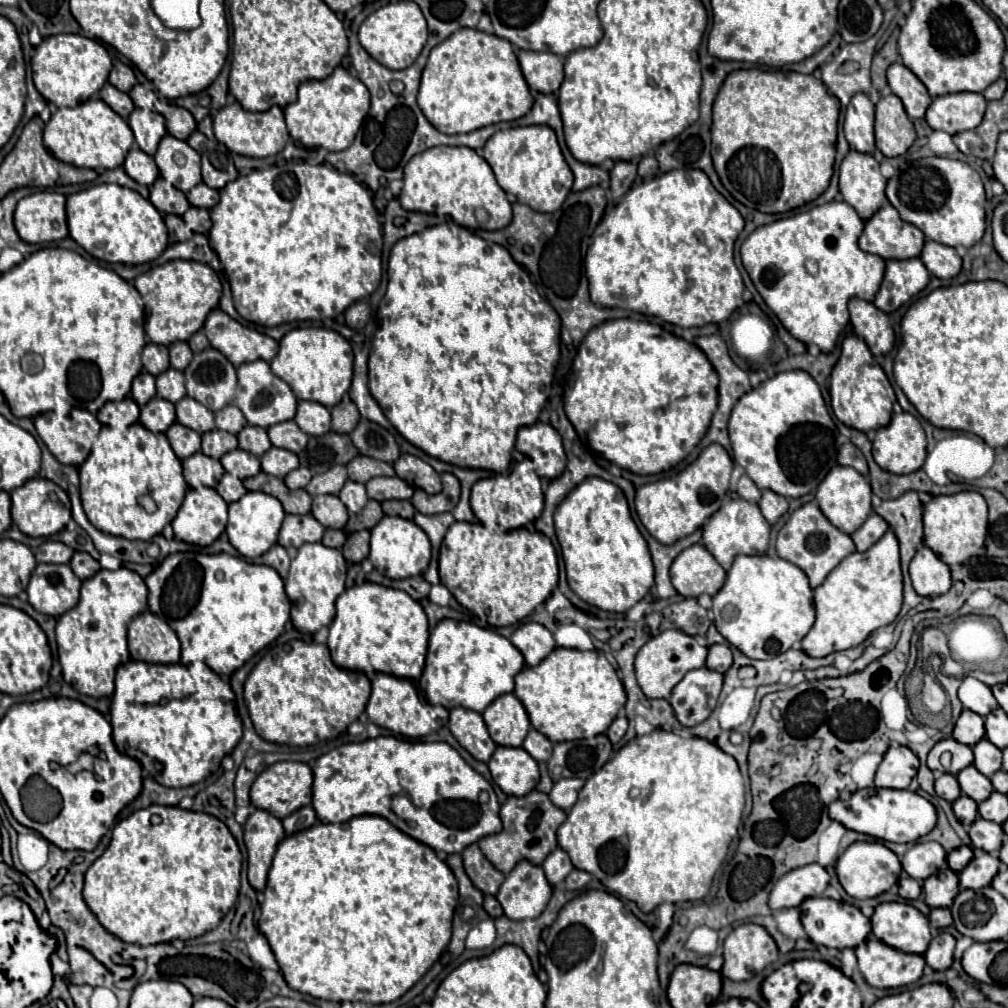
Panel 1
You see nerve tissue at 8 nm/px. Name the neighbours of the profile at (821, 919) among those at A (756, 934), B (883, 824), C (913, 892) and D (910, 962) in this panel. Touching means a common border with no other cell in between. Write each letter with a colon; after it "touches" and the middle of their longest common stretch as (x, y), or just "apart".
A: apart
B: apart
C: apart
D: touches (863, 941)

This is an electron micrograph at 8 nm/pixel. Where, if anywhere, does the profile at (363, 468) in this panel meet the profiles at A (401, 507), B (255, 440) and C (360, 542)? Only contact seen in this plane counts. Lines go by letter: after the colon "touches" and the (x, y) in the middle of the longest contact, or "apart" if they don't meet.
A: apart
B: apart
C: apart

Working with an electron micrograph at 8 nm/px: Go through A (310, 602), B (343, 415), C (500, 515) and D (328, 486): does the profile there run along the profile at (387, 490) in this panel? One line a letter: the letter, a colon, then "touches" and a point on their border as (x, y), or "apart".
A: apart
B: apart
C: apart
D: apart

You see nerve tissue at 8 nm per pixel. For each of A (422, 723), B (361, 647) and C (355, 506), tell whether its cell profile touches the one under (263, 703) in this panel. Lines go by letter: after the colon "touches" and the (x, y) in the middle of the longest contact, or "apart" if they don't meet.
A: touches (369, 695)
B: touches (344, 668)
C: apart

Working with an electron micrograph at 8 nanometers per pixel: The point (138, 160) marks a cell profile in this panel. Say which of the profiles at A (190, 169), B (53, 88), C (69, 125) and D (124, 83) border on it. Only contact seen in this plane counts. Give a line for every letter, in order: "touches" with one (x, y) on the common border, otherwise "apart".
A: touches (156, 165)
B: apart
C: touches (127, 153)
D: apart

